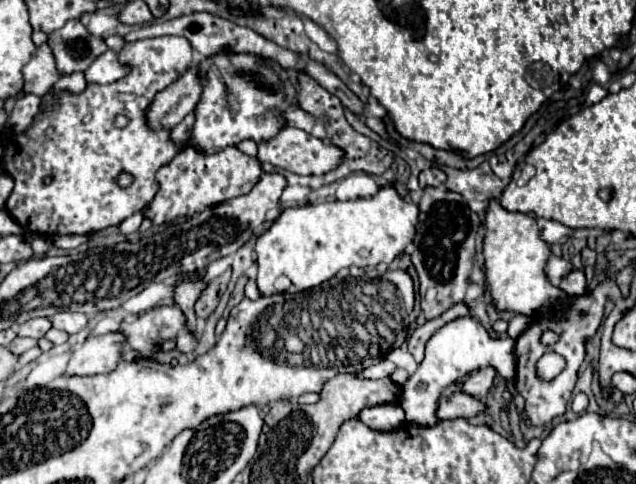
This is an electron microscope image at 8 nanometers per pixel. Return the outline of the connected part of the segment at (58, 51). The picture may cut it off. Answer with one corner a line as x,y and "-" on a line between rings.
69,20
63,28
49,34
47,40
59,76
73,72
85,72
87,66
107,50
103,38
91,36
81,20

